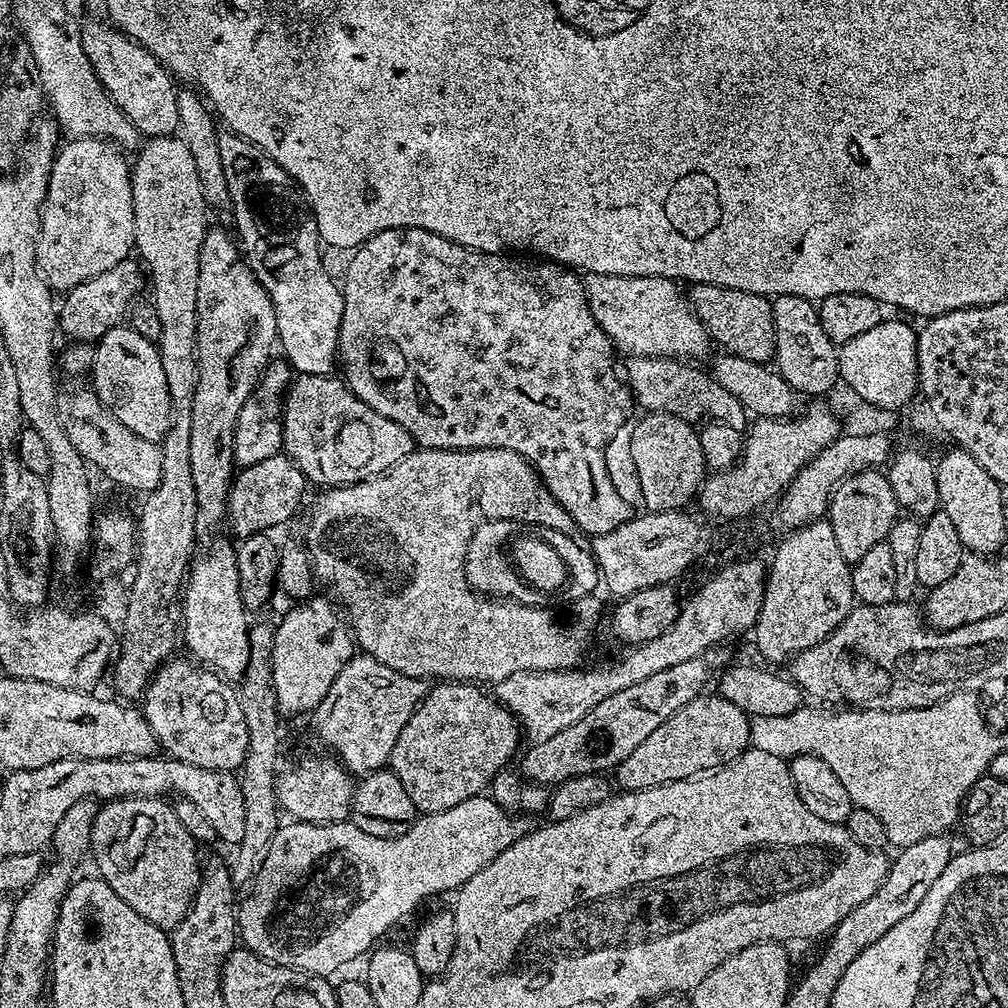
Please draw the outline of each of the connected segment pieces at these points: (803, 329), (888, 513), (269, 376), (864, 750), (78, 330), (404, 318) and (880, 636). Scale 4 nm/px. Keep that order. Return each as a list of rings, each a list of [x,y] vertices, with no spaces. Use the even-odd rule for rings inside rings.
[[[778,296],[772,300],[772,313],[774,314],[774,326],[776,327],[774,364],[780,376],[786,378],[786,382],[801,397],[816,396],[812,398],[820,398],[823,392],[830,391],[840,380],[840,357],[838,355],[838,345],[828,337],[822,326],[817,305],[806,298]]]
[[[865,470],[845,476],[836,485],[826,519],[832,525],[849,565],[856,564],[874,546],[885,543],[902,509],[887,475],[880,470]]]
[[[273,359],[265,368],[256,389],[250,394],[246,406],[242,406],[242,414],[238,414],[238,422],[234,430],[235,463],[241,469],[254,466],[261,460],[278,455],[284,446],[284,422],[281,419],[282,405],[286,400],[286,393],[294,380],[294,369],[287,359]]]
[[[950,696],[938,704],[930,705],[928,708],[920,709],[902,709],[900,711],[880,712],[880,711],[865,711],[865,710],[847,710],[848,712],[838,712],[834,716],[816,716],[812,717],[810,713],[805,710],[797,710],[791,712],[789,716],[757,716],[751,721],[752,738],[751,745],[758,750],[766,750],[766,754],[774,754],[775,756],[782,756],[791,758],[801,754],[811,754],[822,758],[822,762],[826,762],[826,766],[830,766],[830,770],[834,770],[834,774],[838,774],[838,778],[842,782],[842,786],[846,786],[846,790],[850,794],[853,805],[858,808],[865,808],[870,810],[872,814],[877,815],[878,819],[882,821],[884,827],[884,835],[887,843],[890,845],[896,844],[897,849],[909,848],[914,842],[922,842],[927,836],[939,836],[947,833],[948,827],[952,823],[957,823],[958,813],[962,808],[962,801],[968,792],[974,786],[974,782],[980,776],[985,775],[990,766],[990,762],[998,753],[1001,752],[1001,743],[991,740],[987,732],[984,730],[984,725],[980,723],[980,716],[977,716],[976,709],[970,706],[970,712],[966,710],[966,706],[960,710],[956,710],[954,706],[954,697],[950,702]]]
[[[129,258],[110,266],[97,276],[83,280],[78,286],[68,289],[62,302],[58,304],[58,328],[62,333],[73,336],[76,342],[96,342],[124,316],[124,311],[132,304],[132,299],[146,288],[146,272],[135,259]]]
[[[387,228],[382,230],[376,236],[369,238],[365,244],[361,244],[359,248],[351,253],[352,261],[348,264],[348,269],[344,272],[344,280],[342,279],[342,291],[344,294],[344,313],[342,314],[342,326],[340,327],[340,346],[339,355],[342,357],[342,372],[346,377],[348,388],[358,399],[366,402],[368,406],[374,410],[378,410],[378,414],[382,414],[386,418],[390,418],[394,422],[398,422],[412,436],[413,441],[421,448],[505,448],[506,450],[514,450],[519,456],[525,456],[529,464],[531,464],[542,477],[543,482],[547,485],[549,492],[555,497],[556,501],[562,505],[570,514],[577,529],[581,528],[584,532],[589,532],[589,537],[595,538],[613,532],[618,526],[622,526],[626,521],[632,518],[634,509],[620,497],[618,489],[612,485],[612,480],[608,477],[608,464],[604,454],[604,447],[615,438],[620,427],[627,420],[628,415],[634,408],[634,395],[631,387],[622,379],[618,373],[612,369],[612,352],[614,353],[614,345],[612,339],[605,334],[602,326],[598,326],[598,322],[594,318],[594,314],[588,308],[588,289],[583,279],[579,280],[577,273],[573,269],[555,263],[547,258],[528,258],[532,260],[519,260],[519,255],[505,254],[504,252],[479,252],[473,248],[467,248],[461,244],[455,244],[452,240],[442,238],[438,234],[434,234],[430,230],[422,230],[421,228]]]
[[[893,602],[874,606],[860,604],[853,607],[848,616],[833,630],[821,644],[816,644],[807,651],[799,653],[791,661],[791,679],[800,685],[805,693],[812,696],[837,696],[842,702],[851,704],[854,700],[868,700],[868,688],[872,688],[872,680],[868,680],[868,668],[876,668],[876,664],[892,664],[892,656],[900,656],[900,652],[908,652],[908,648],[936,648],[936,644],[960,644],[960,636],[949,636],[946,630],[930,630],[925,617],[912,602]]]

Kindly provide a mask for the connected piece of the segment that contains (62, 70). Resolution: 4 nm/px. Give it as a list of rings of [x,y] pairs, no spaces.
[[[34,36],[27,45],[32,51],[40,82],[44,85],[47,103],[49,105],[52,103],[53,114],[51,113],[51,115],[54,117],[55,123],[69,137],[79,138],[85,134],[101,134],[121,145],[132,144],[138,139],[136,127],[109,98],[94,74],[86,54],[80,50],[82,46],[80,36],[77,40],[68,40],[68,36],[62,36],[58,40]]]

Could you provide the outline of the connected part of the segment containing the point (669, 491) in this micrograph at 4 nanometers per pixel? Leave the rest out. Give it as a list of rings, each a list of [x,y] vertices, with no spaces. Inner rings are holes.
[[[665,412],[641,415],[632,436],[632,464],[640,479],[640,492],[644,495],[648,512],[675,512],[697,499],[706,479],[706,465],[699,431],[682,418]]]

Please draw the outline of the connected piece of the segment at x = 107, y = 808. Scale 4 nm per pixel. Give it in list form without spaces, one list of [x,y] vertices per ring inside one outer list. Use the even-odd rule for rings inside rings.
[[[125,796],[119,799],[109,799],[99,809],[96,821],[93,823],[91,855],[96,855],[96,864],[100,867],[99,875],[142,918],[154,922],[154,926],[171,930],[182,922],[182,918],[190,910],[192,900],[200,885],[202,871],[202,856],[196,853],[198,841],[192,837],[178,822],[175,807],[168,800],[155,796]]]

